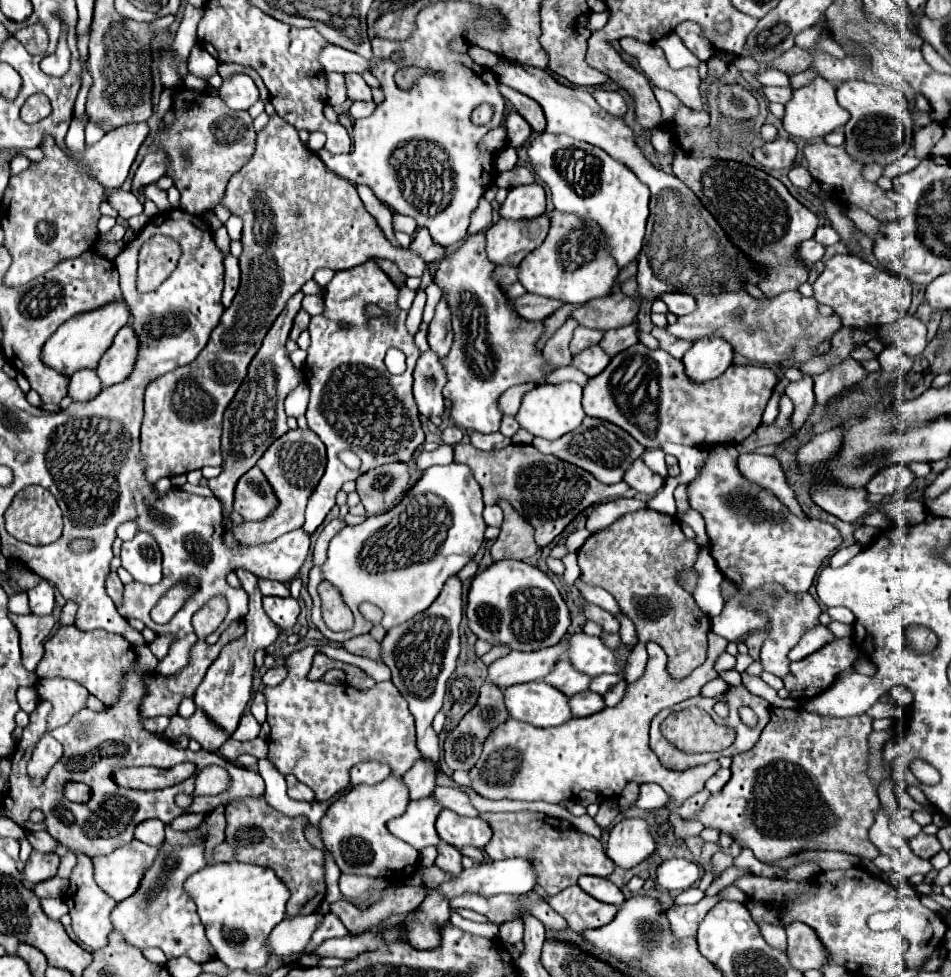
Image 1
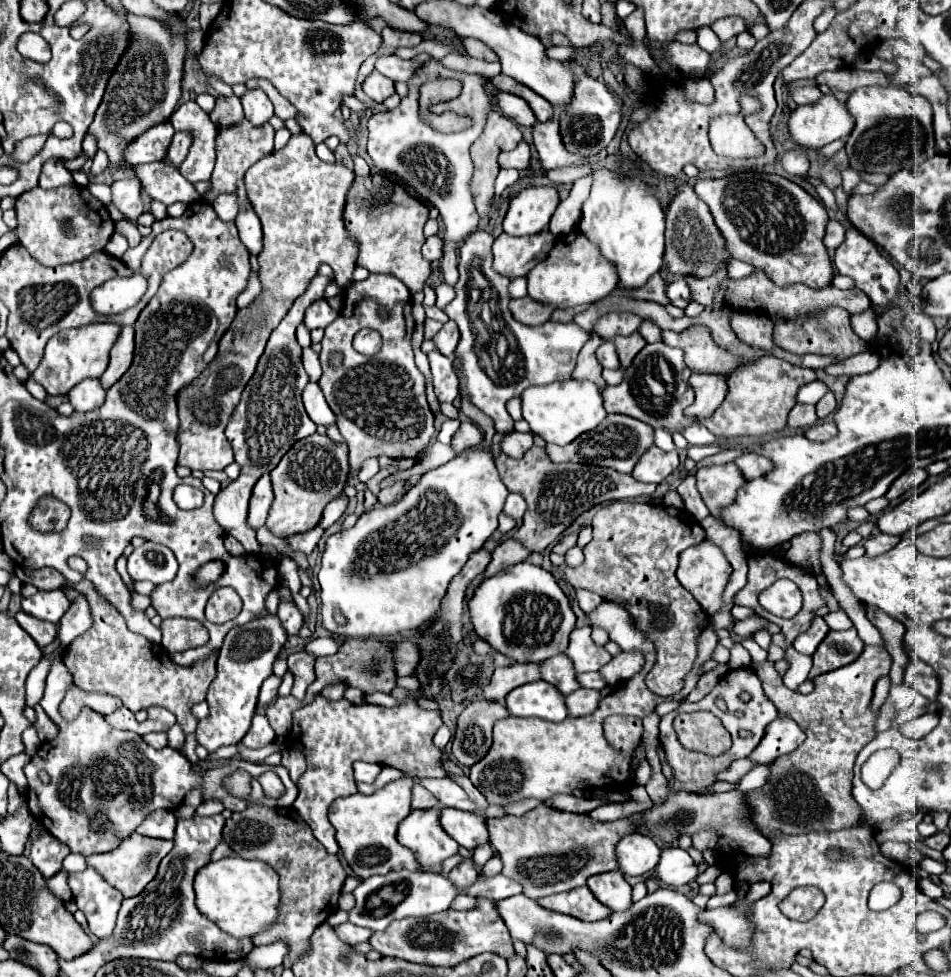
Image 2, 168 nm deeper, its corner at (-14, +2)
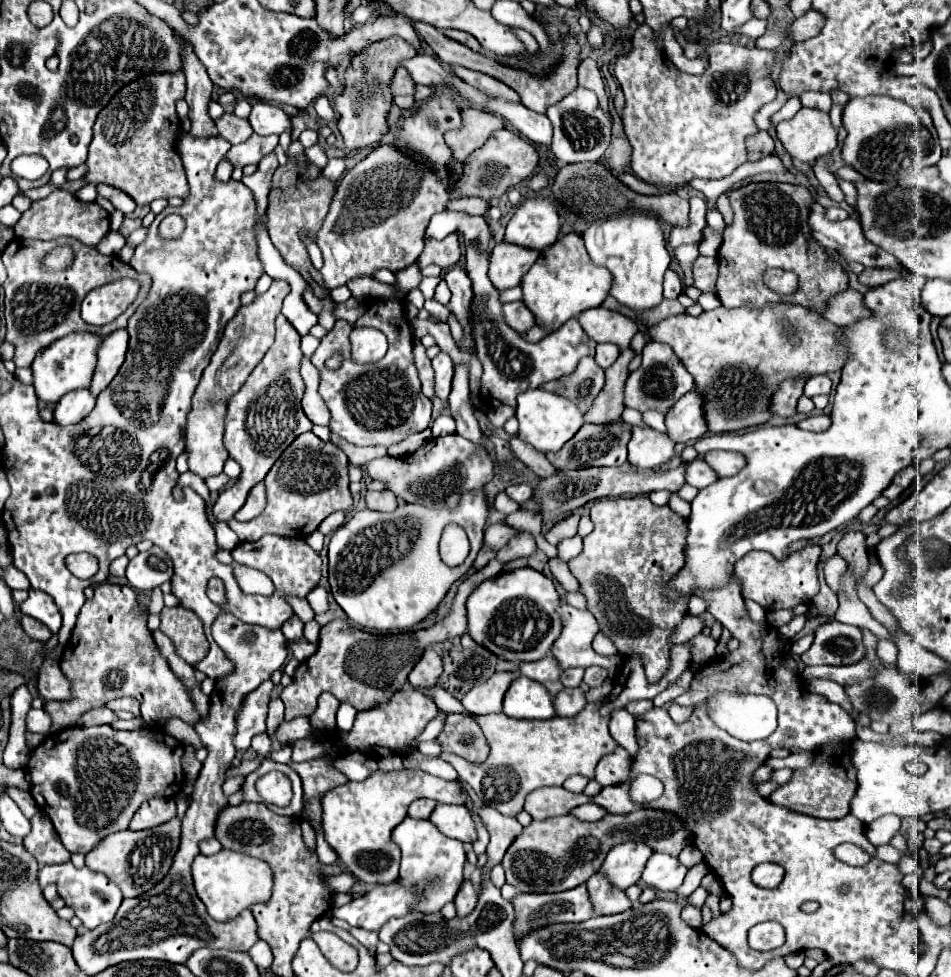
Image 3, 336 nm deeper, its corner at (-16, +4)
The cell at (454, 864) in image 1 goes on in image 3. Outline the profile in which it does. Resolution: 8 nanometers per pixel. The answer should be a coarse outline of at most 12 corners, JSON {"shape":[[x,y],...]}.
{"shape":[[464,880],[454,904],[456,916],[468,916],[478,902],[470,880]]}

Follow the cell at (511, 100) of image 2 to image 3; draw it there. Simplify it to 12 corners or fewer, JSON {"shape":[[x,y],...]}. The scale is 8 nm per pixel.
{"shape":[[452,66],[452,72],[478,90],[520,102],[520,96],[504,82]]}

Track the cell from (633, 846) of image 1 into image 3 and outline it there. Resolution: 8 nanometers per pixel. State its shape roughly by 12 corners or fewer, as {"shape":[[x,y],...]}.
{"shape":[[622,842],[598,874],[618,890],[640,880],[652,850]]}

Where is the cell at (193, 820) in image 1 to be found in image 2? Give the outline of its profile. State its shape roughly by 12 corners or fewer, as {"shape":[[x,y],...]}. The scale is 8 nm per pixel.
{"shape":[[218,800],[202,802],[196,816],[216,816],[224,810]]}

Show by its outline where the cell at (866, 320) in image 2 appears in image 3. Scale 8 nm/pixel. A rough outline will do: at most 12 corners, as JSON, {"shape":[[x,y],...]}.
{"shape":[[846,288],[832,296],[824,318],[846,326],[870,312],[862,294]]}

